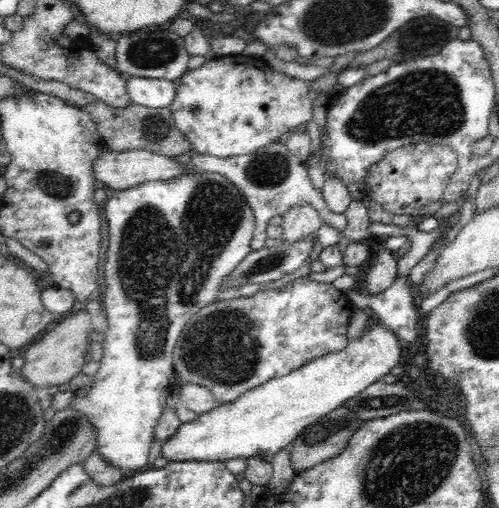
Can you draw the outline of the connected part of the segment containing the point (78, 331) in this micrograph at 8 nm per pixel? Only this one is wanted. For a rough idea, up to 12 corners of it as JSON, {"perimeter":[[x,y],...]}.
{"perimeter":[[76,311],[22,350],[37,390],[68,385],[86,364],[91,315]]}

